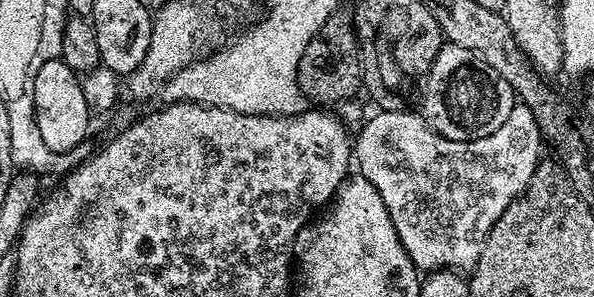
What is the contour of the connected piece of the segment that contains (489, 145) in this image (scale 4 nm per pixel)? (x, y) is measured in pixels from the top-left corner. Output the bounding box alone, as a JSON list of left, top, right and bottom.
[354,101,542,273]

